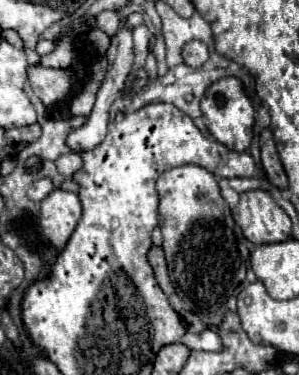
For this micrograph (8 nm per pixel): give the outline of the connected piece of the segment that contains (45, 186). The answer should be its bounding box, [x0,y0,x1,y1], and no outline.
[27,179,53,201]

